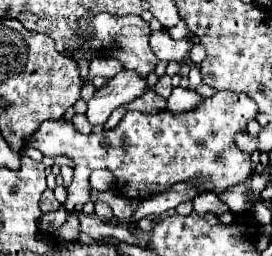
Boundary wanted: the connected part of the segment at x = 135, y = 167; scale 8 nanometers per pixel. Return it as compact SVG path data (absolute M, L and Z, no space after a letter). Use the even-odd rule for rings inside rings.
M218 91L214 97L206 99L202 105L198 105L192 111L186 113L170 113L170 111L160 111L160 113L138 113L138 111L128 111L126 117L118 123L118 127L102 133L90 133L84 135L74 129L72 121L60 119L60 121L44 121L38 127L38 133L26 141L26 147L38 149L44 156L56 157L66 155L76 163L74 175L84 175L86 171L94 169L110 169L116 175L116 187L118 191L128 197L128 199L140 199L144 195L158 193L162 189L170 189L174 183L198 177L206 183L206 191L222 193L224 189L246 181L252 175L252 163L250 155L242 153L236 143L234 135L240 131L246 131L246 123L250 117L256 115L256 105L250 101L246 95L230 93L230 91Z

